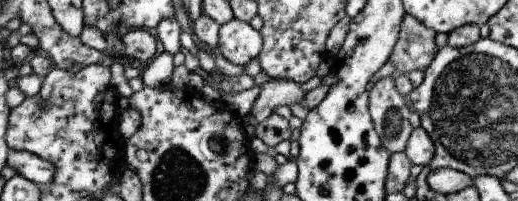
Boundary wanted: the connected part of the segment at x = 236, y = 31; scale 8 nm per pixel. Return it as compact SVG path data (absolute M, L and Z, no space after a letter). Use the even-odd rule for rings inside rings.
M233 17L220 26L218 47L226 60L245 66L260 53L262 36L250 23Z

